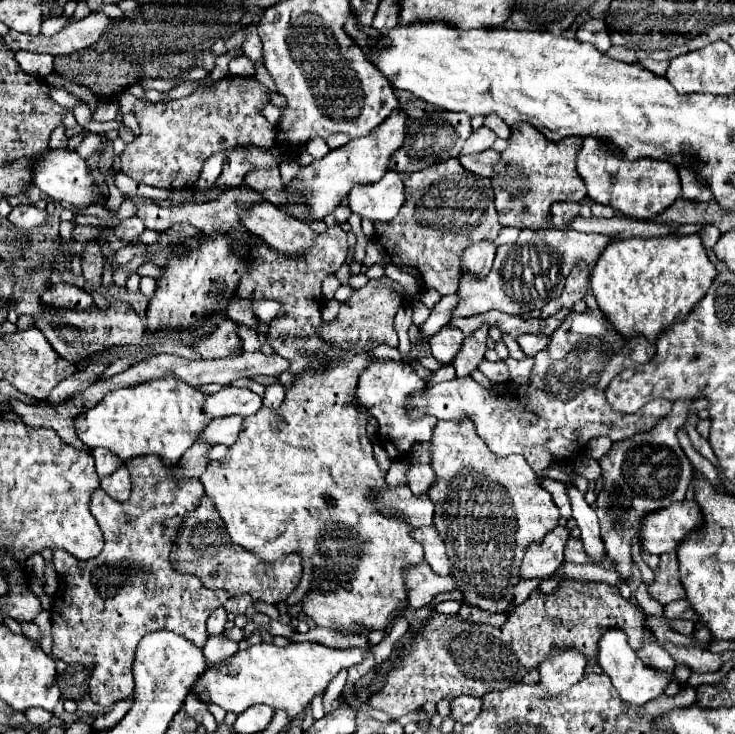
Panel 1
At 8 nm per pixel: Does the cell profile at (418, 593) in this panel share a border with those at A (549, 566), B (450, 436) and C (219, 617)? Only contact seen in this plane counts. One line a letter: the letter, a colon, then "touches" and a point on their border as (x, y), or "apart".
A: apart
B: touches (454, 580)
C: apart

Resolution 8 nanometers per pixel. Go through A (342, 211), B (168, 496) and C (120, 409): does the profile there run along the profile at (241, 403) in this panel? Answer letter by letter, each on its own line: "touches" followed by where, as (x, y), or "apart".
A: apart
B: apart
C: touches (204, 410)

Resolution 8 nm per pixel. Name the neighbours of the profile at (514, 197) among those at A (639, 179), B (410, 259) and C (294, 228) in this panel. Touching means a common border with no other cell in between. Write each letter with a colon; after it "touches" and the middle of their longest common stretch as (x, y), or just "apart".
A: touches (576, 168)
B: touches (494, 203)
C: apart

